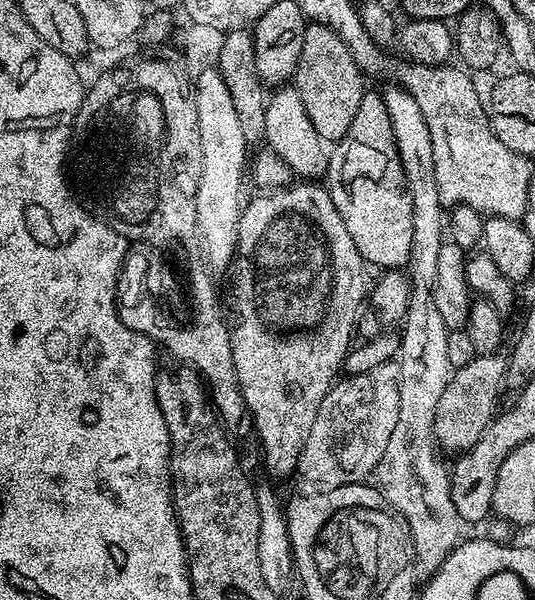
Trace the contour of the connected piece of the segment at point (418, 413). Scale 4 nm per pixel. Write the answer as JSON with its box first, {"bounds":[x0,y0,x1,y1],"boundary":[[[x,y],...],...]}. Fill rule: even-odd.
{"bounds":[373,86,465,578],"boundary":[[[387,86],[381,96],[381,102],[385,106],[385,110],[389,114],[389,122],[393,126],[393,138],[395,139],[395,145],[399,151],[399,161],[403,167],[403,180],[407,184],[407,193],[411,199],[411,205],[413,206],[413,242],[411,243],[411,253],[407,259],[405,265],[405,275],[411,286],[411,297],[407,303],[407,312],[403,315],[401,321],[401,329],[403,328],[403,333],[399,336],[399,348],[394,349],[393,352],[393,363],[395,365],[395,373],[397,374],[397,422],[393,425],[393,434],[389,434],[389,442],[385,445],[385,454],[381,454],[381,462],[377,462],[373,473],[373,484],[374,487],[379,489],[379,493],[385,498],[385,502],[390,506],[390,508],[395,509],[398,512],[399,517],[403,519],[404,524],[407,526],[407,534],[411,537],[411,551],[413,553],[413,572],[416,577],[423,576],[422,578],[430,578],[435,571],[439,569],[439,565],[443,564],[448,553],[454,550],[456,544],[460,543],[464,539],[465,525],[463,519],[457,514],[457,508],[453,506],[453,500],[451,498],[451,474],[448,465],[442,464],[439,461],[440,453],[437,451],[436,445],[434,444],[433,437],[431,434],[432,418],[435,416],[435,410],[437,406],[437,398],[441,398],[442,391],[445,390],[445,386],[449,382],[451,373],[453,371],[451,363],[449,362],[449,353],[447,352],[447,334],[449,329],[445,326],[445,322],[441,319],[441,314],[437,311],[437,306],[433,303],[433,298],[431,297],[431,283],[433,282],[433,274],[437,270],[437,254],[441,254],[441,246],[445,242],[445,208],[444,205],[439,203],[439,195],[437,194],[437,186],[435,182],[435,177],[432,176],[431,171],[433,170],[433,148],[429,142],[429,132],[425,126],[425,122],[421,118],[421,114],[417,110],[417,106],[412,102],[411,97],[403,91],[402,88],[398,86]]]}

